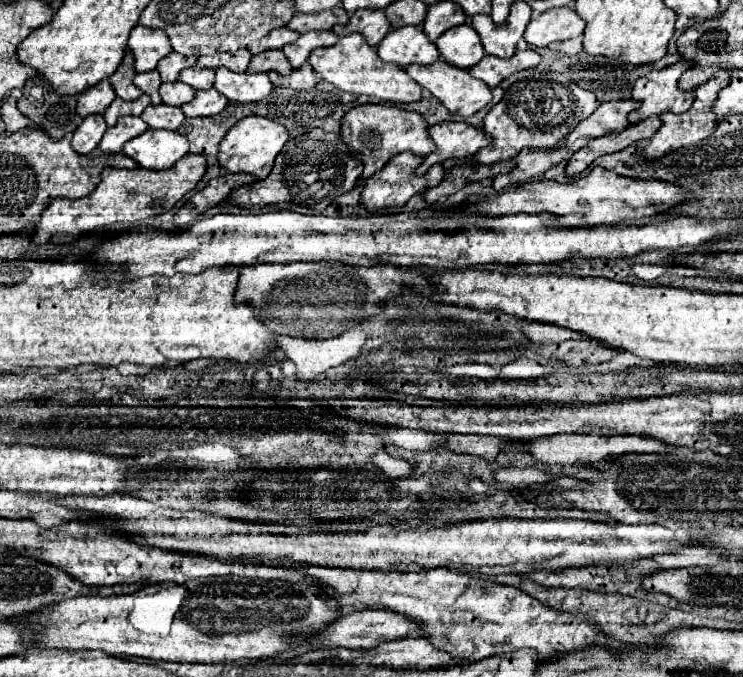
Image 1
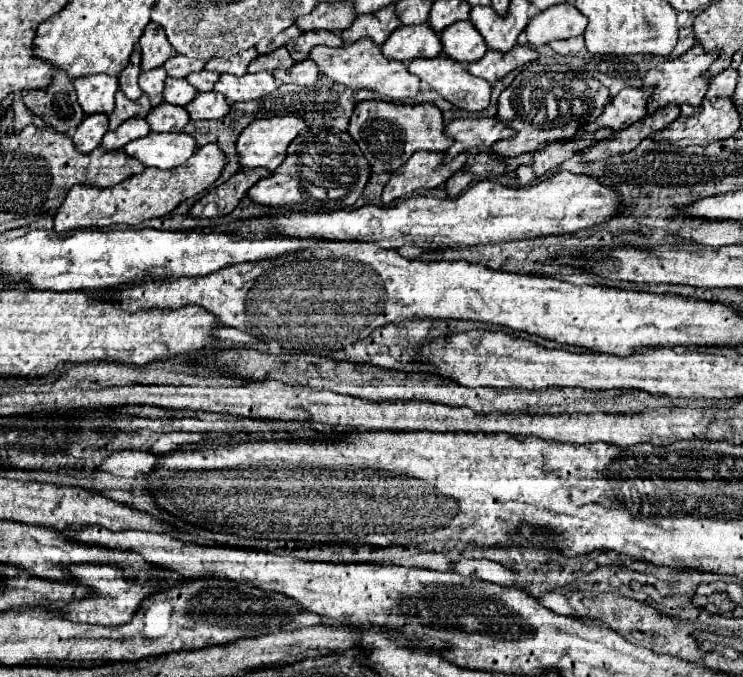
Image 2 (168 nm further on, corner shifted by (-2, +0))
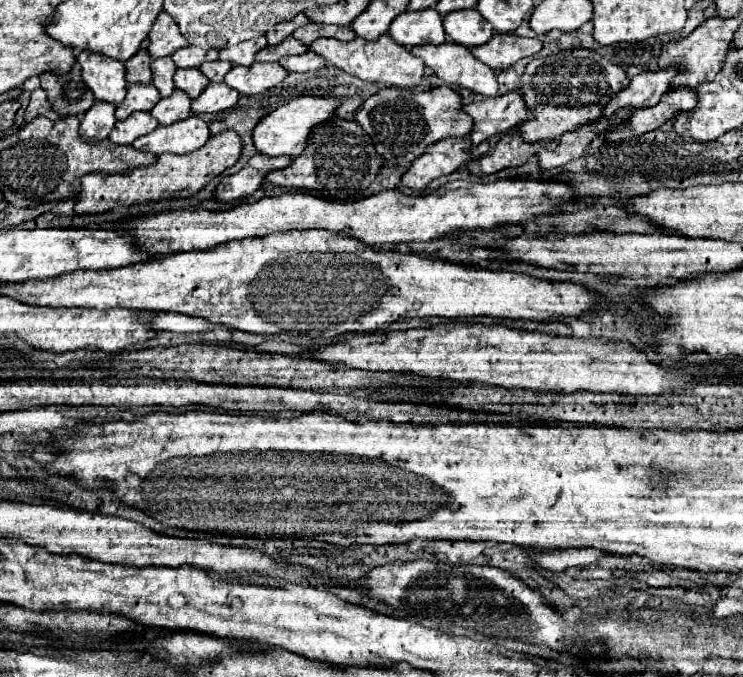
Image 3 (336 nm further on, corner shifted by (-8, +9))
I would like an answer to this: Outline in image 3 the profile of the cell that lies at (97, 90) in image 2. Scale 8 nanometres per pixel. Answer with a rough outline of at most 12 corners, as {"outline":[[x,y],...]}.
{"outline":[[82,51],[82,77],[98,101],[126,95],[124,63]]}

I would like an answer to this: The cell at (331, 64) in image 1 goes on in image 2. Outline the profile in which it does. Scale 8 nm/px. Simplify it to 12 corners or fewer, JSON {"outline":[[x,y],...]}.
{"outline":[[372,40],[316,46],[322,74],[394,100],[418,94],[418,76]]}

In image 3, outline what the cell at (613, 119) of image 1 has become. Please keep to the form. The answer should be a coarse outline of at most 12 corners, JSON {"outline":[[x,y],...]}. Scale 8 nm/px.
{"outline":[[676,69],[632,77],[610,103],[652,107],[670,89]]}

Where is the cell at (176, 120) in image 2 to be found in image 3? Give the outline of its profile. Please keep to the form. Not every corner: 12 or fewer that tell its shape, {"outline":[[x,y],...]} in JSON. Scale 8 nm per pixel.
{"outline":[[174,89],[150,113],[160,125],[190,117],[192,99]]}

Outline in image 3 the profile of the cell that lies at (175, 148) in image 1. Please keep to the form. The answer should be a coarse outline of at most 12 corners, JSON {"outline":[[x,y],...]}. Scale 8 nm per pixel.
{"outline":[[188,117],[136,139],[138,151],[184,155],[206,145],[208,125]]}

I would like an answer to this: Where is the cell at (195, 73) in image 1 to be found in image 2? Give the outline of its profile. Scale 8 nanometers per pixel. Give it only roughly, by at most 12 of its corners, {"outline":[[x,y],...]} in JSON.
{"outline":[[192,72],[186,80],[198,90],[214,88],[218,72]]}

